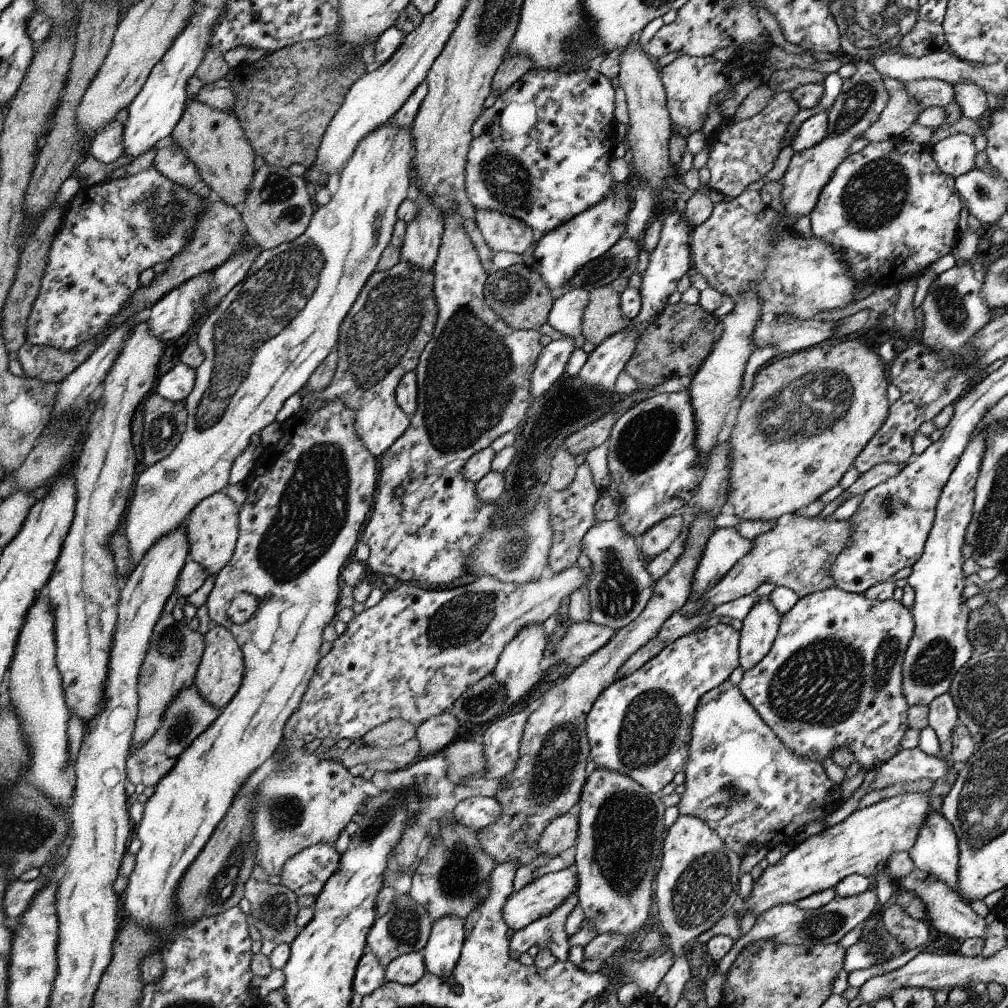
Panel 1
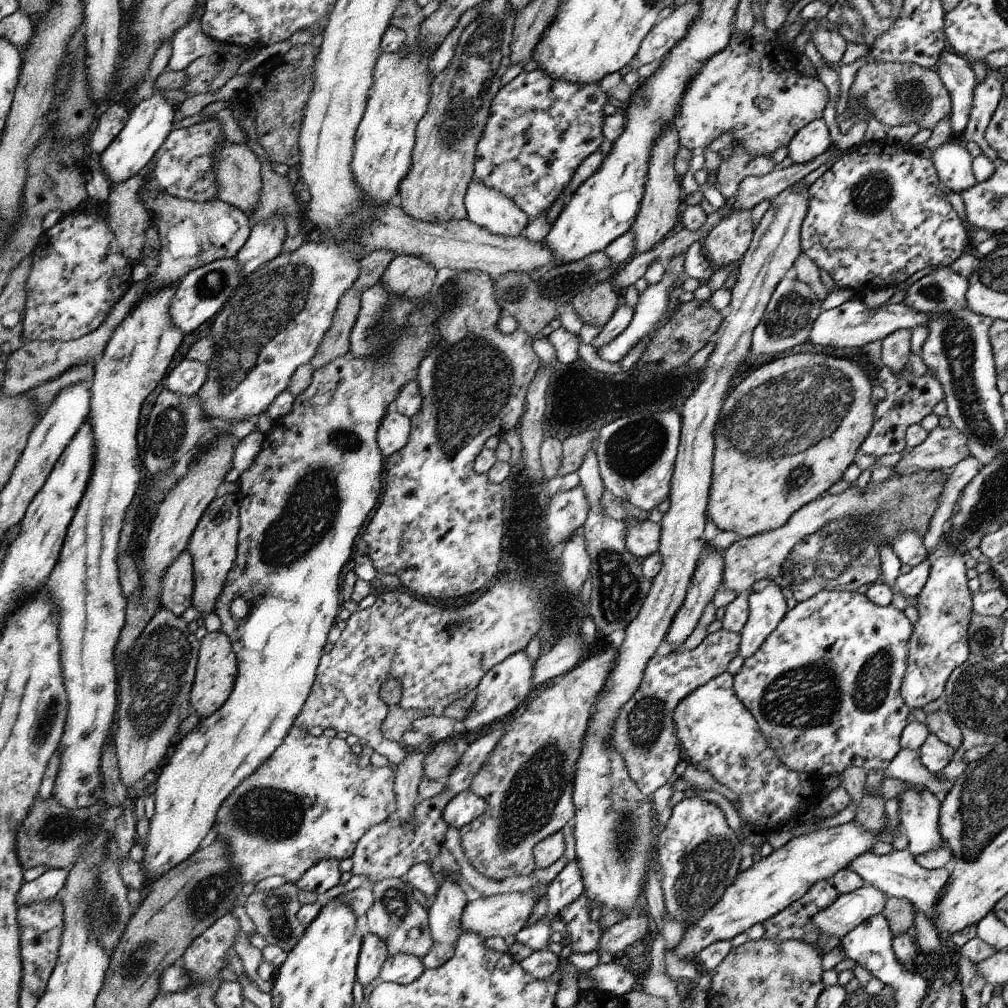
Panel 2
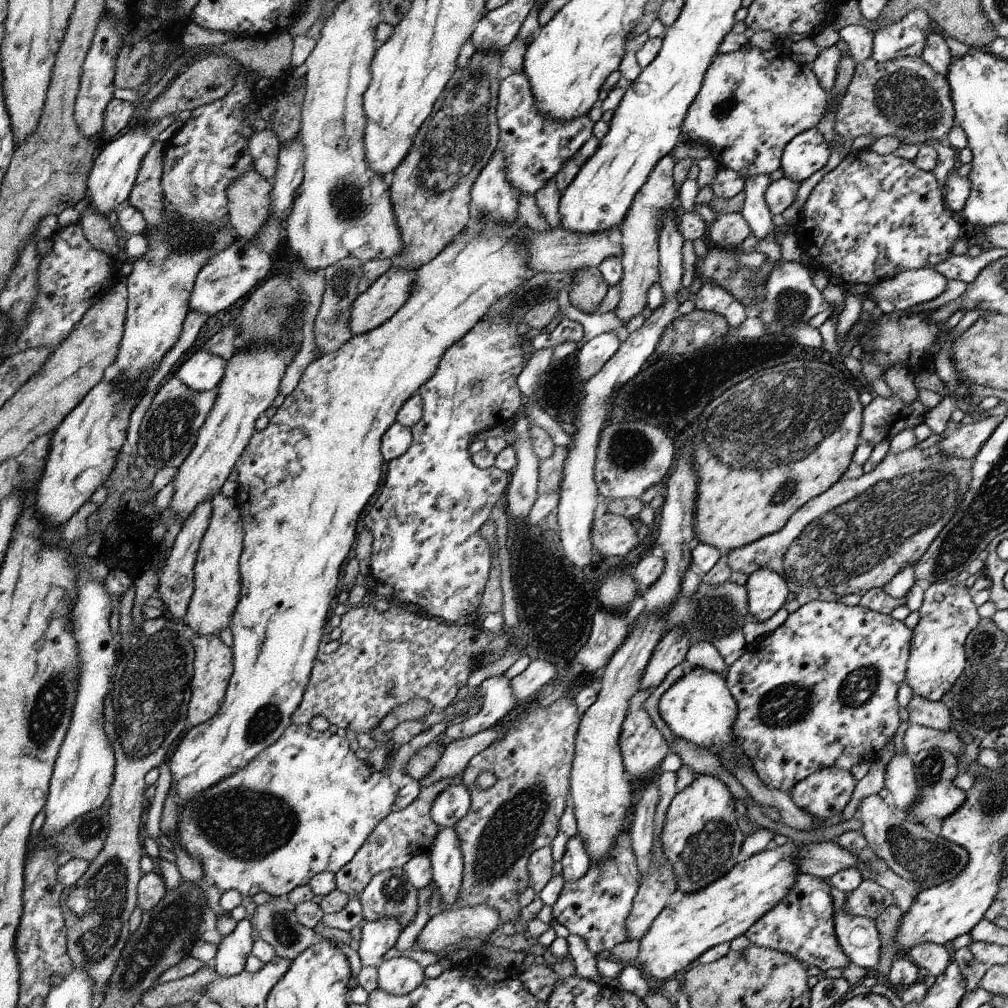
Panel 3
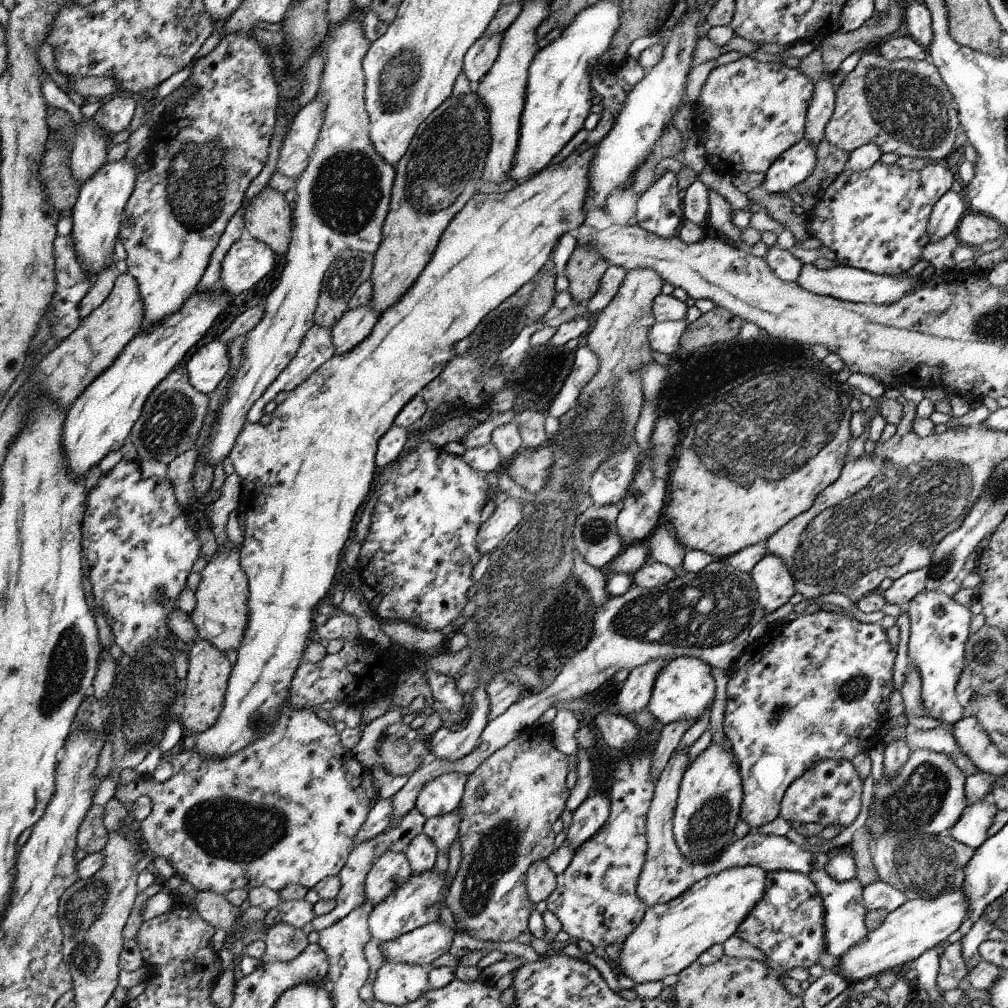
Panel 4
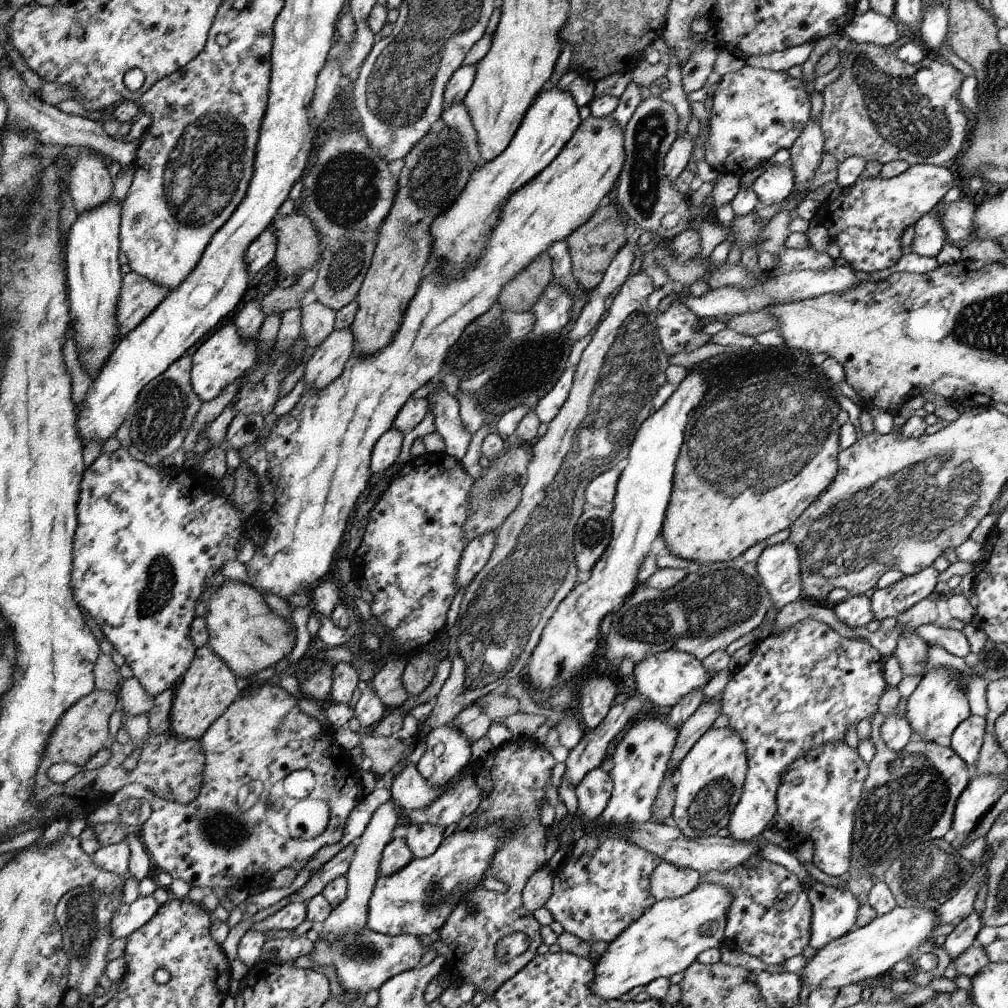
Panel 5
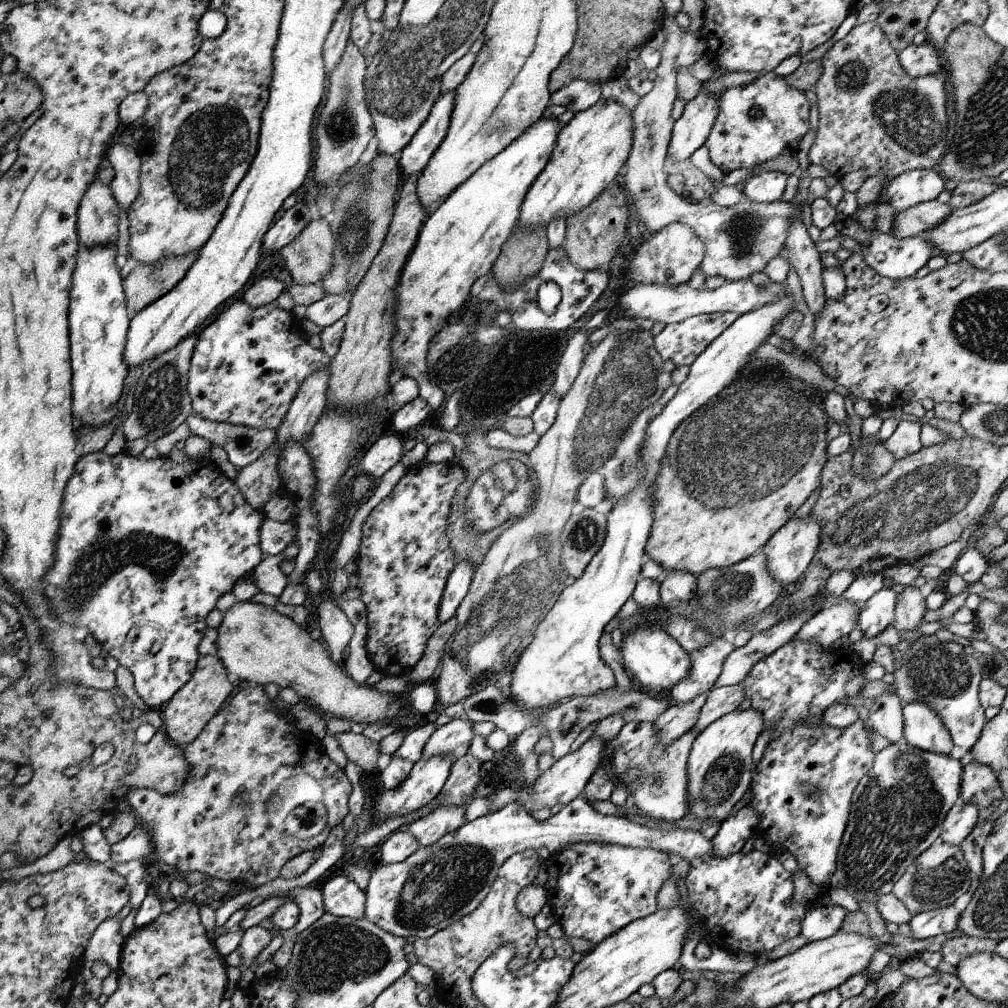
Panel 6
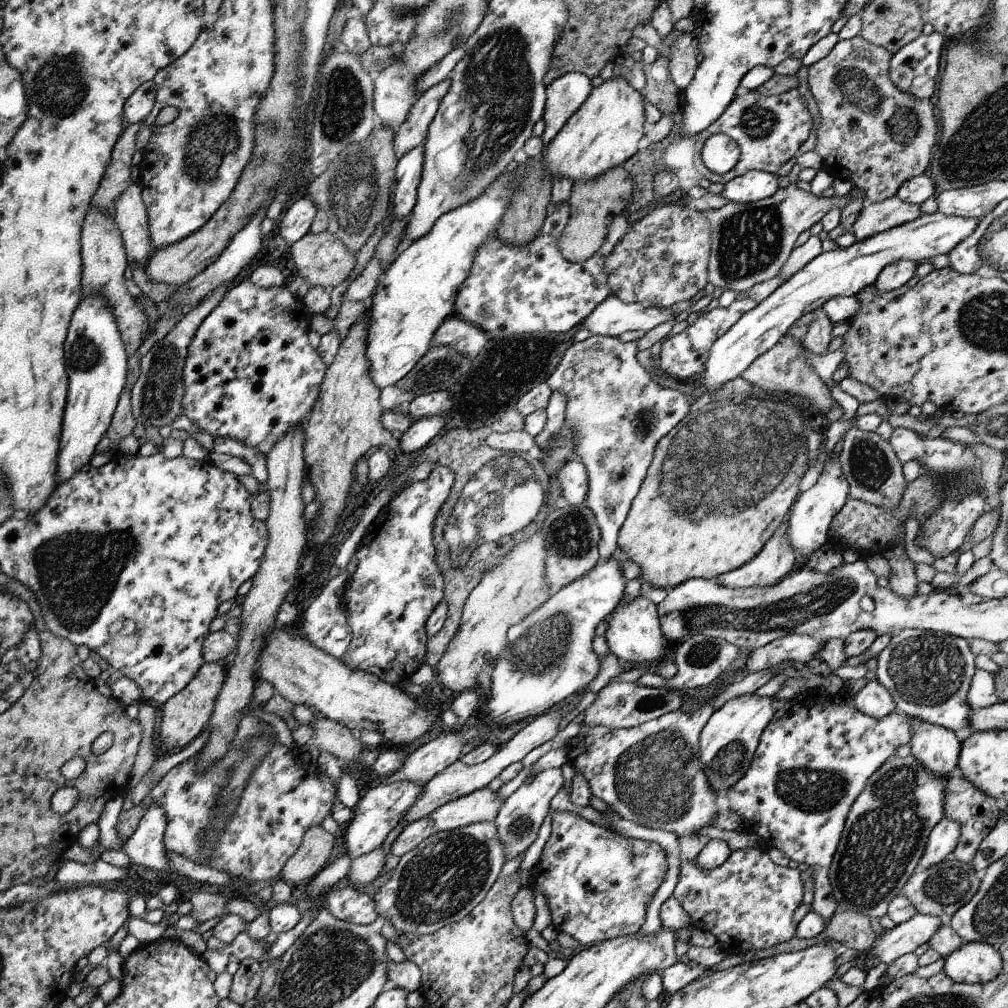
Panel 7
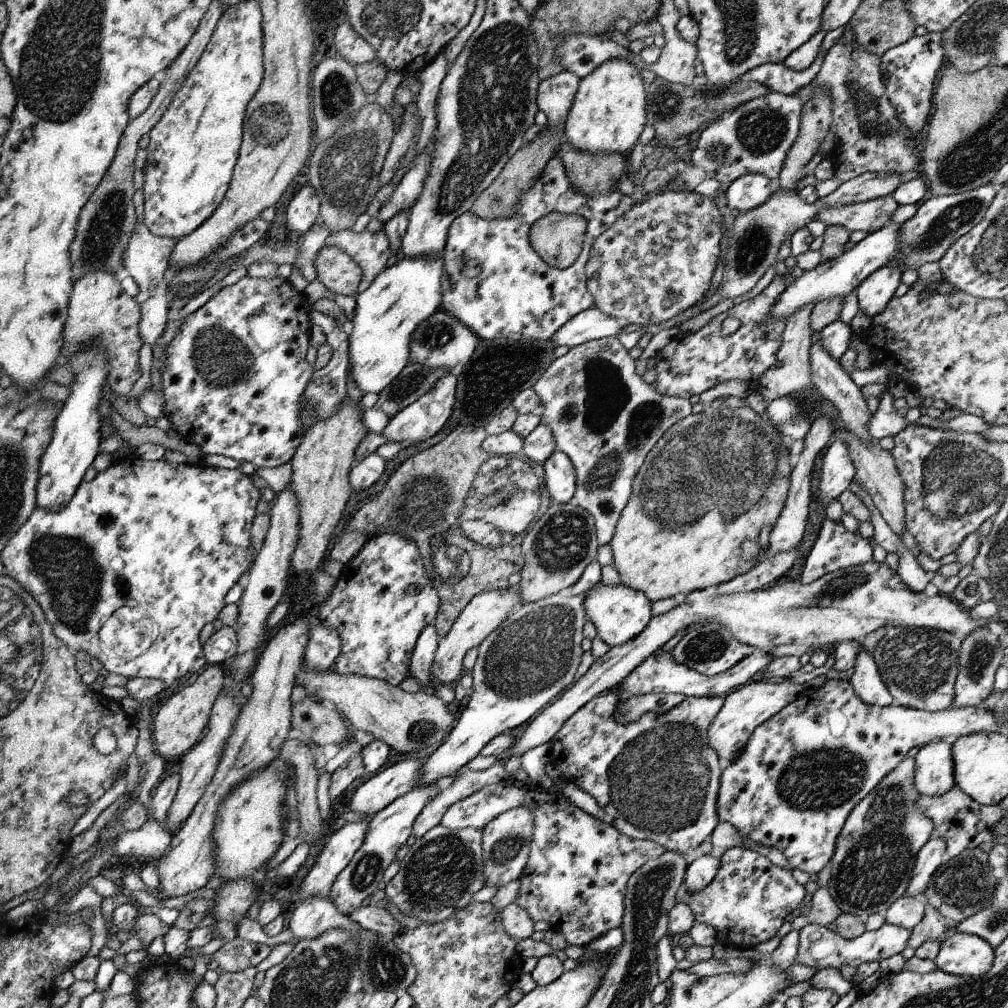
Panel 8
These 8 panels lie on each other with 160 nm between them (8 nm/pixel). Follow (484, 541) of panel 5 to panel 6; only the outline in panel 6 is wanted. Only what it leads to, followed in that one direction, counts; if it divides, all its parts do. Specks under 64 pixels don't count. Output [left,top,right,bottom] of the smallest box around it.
[438,561,475,624]

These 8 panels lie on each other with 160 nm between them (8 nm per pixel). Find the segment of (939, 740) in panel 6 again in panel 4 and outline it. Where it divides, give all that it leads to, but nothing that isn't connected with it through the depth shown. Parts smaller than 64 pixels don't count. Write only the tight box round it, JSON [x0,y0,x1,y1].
[908,591,970,724]

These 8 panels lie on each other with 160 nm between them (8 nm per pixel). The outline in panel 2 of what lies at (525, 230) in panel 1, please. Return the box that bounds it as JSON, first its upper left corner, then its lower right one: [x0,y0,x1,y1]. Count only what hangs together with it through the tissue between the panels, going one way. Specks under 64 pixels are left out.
[466,180,530,237]

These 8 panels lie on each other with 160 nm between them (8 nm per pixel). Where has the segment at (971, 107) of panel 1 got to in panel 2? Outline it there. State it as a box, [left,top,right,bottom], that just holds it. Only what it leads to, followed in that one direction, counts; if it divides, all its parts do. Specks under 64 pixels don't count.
[937,47,978,135]

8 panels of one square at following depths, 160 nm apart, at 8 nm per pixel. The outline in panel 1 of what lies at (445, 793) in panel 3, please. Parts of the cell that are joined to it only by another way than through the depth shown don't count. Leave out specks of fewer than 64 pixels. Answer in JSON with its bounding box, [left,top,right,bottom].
[452,795,502,830]

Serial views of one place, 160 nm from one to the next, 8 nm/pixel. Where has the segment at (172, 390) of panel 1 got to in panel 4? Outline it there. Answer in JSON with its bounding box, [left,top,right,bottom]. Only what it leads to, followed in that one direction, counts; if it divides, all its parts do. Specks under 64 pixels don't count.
[186,338,231,395]

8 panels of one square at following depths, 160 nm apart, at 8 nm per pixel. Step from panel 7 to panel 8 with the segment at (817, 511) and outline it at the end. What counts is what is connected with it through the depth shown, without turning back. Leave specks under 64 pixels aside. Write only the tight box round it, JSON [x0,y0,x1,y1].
[814,438,855,506]

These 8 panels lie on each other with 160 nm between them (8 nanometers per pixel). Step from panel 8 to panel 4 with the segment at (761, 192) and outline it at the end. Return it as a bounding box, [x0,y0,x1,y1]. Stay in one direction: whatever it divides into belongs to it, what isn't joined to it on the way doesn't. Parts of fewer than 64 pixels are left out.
[761,139,816,194]

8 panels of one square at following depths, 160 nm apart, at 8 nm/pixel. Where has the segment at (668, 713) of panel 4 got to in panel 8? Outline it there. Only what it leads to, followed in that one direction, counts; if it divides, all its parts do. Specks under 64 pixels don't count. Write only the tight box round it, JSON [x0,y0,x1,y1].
[584,581,653,646]

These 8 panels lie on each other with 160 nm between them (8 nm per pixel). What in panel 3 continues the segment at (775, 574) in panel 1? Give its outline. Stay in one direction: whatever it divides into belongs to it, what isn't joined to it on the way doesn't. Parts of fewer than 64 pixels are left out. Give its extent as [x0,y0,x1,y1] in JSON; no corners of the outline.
[729,445,974,605]

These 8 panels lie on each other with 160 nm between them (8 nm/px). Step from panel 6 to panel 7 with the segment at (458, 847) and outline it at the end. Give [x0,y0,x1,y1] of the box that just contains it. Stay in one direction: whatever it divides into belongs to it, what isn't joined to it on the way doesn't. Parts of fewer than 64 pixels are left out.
[368,821,506,935]

